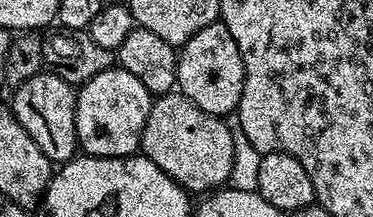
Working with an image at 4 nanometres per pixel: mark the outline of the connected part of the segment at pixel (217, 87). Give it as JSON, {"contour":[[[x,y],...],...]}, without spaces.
{"contour":[[[222,22],[198,30],[198,34],[194,34],[194,38],[187,40],[179,49],[176,82],[179,95],[194,102],[194,106],[206,114],[224,118],[227,112],[235,113],[239,109],[244,85],[242,54],[238,54],[238,46]]]}

